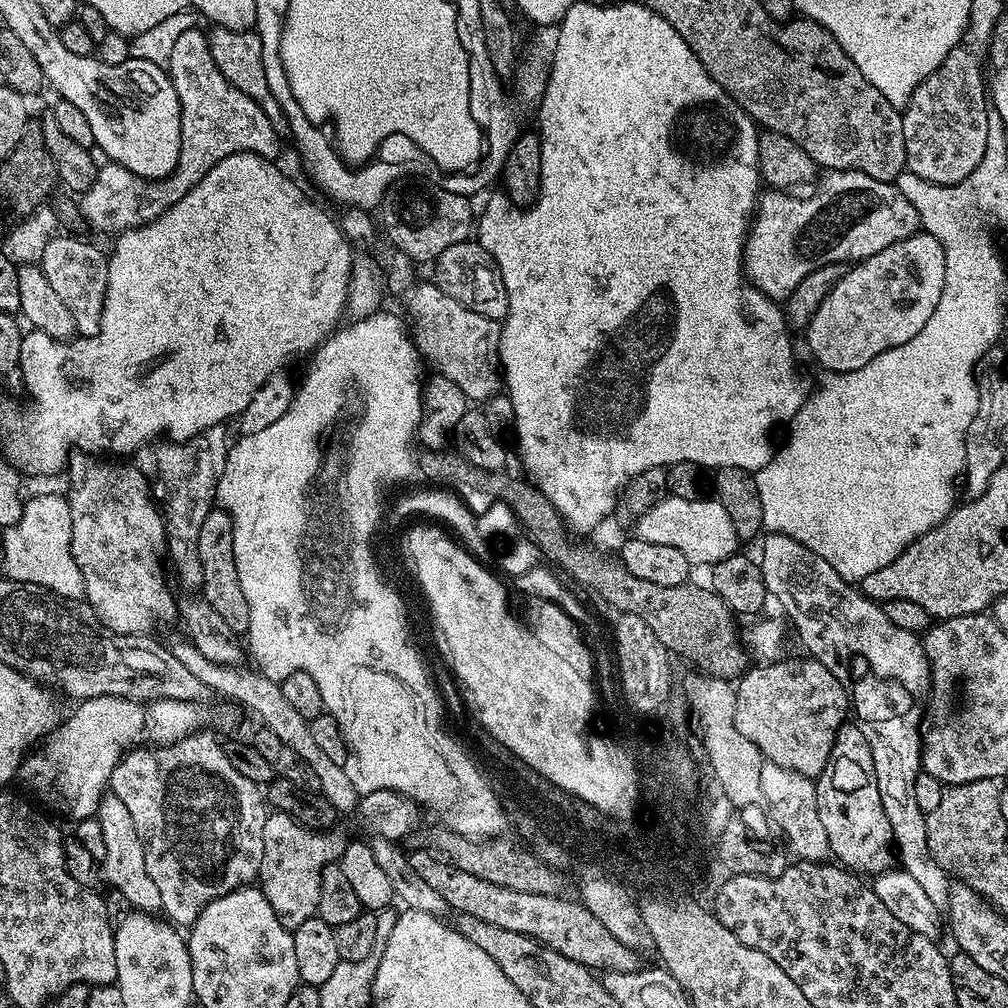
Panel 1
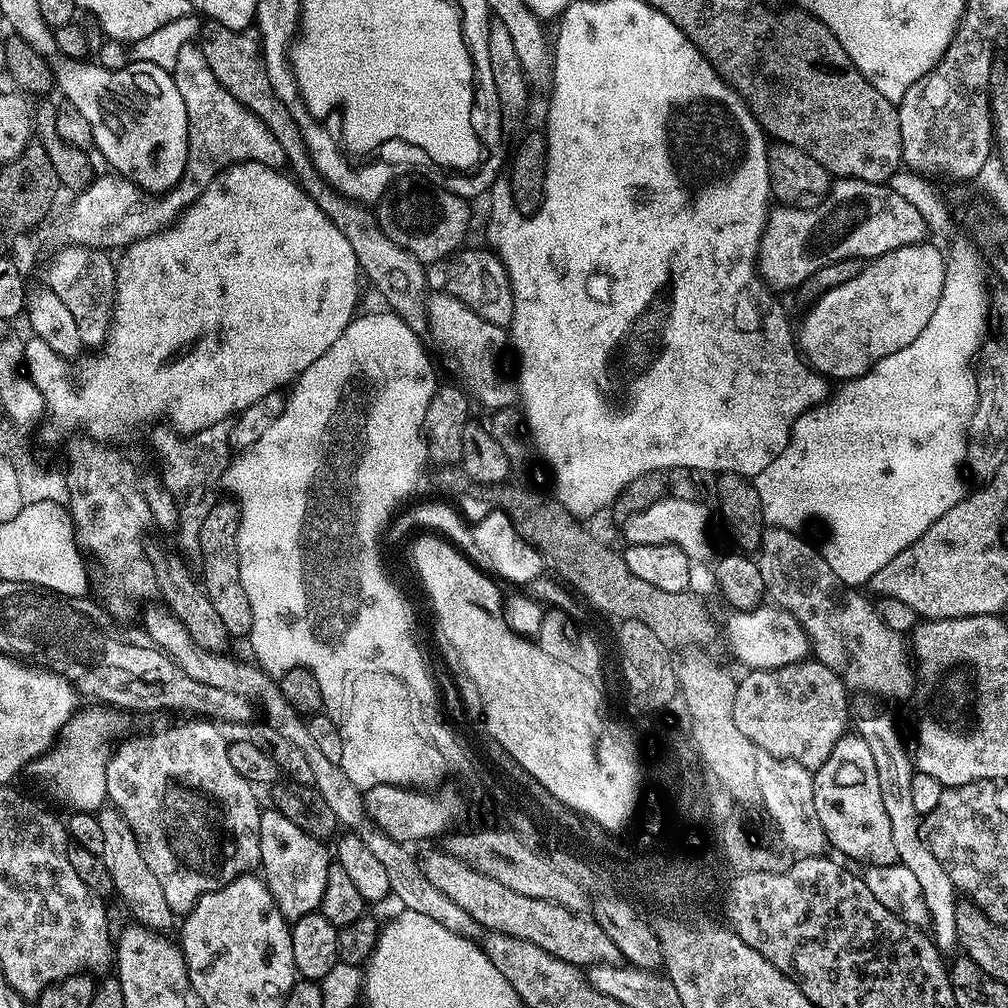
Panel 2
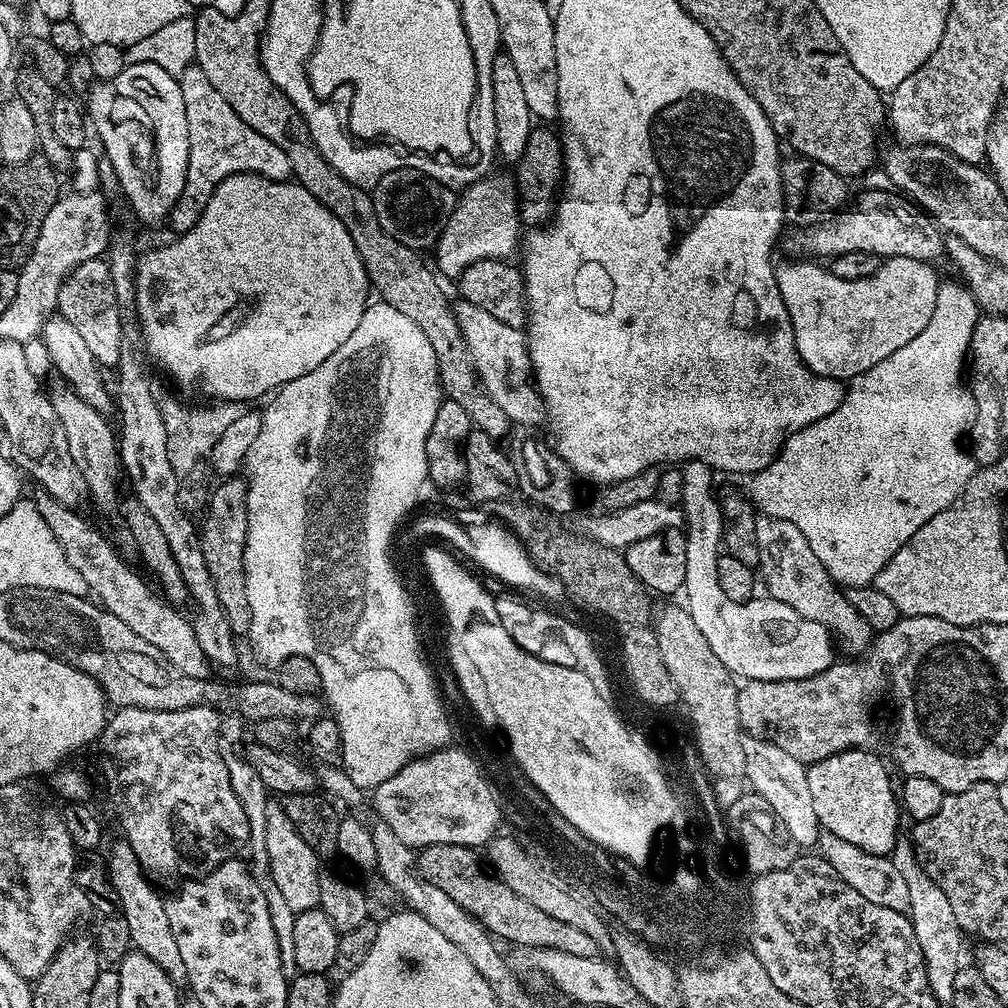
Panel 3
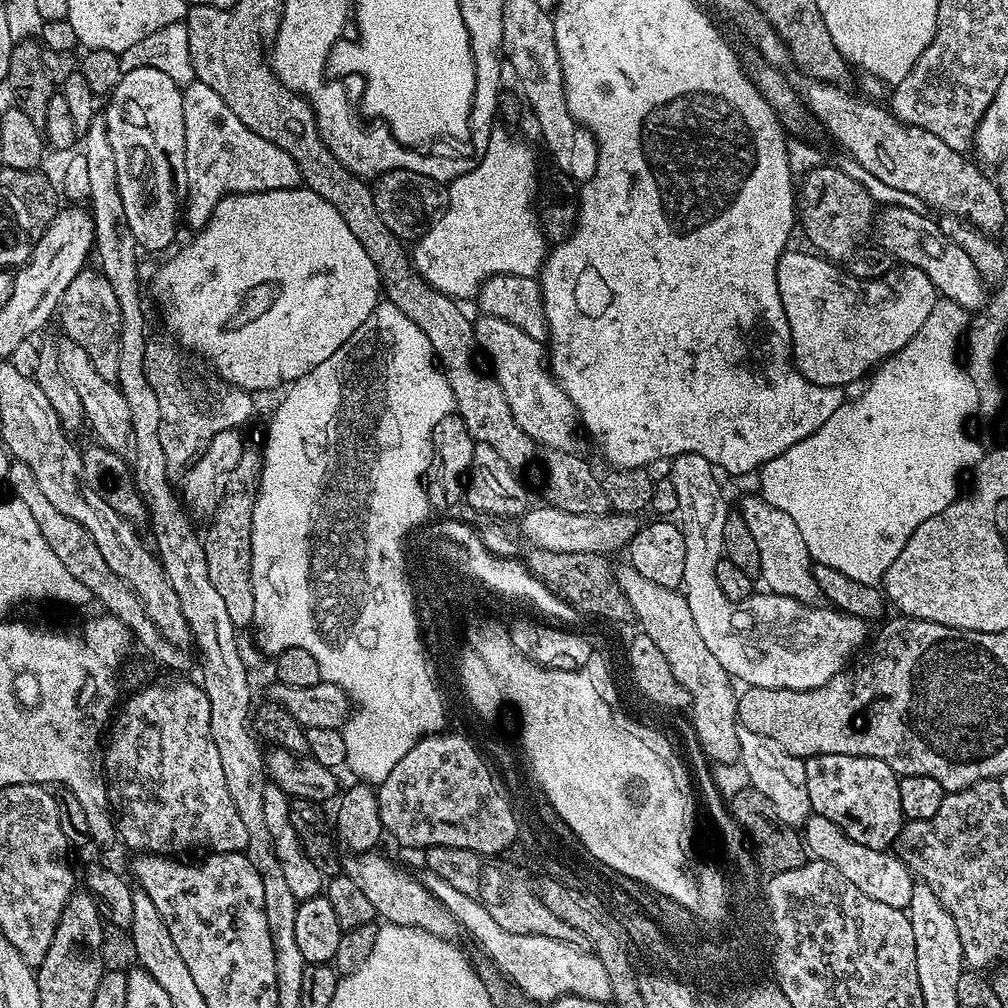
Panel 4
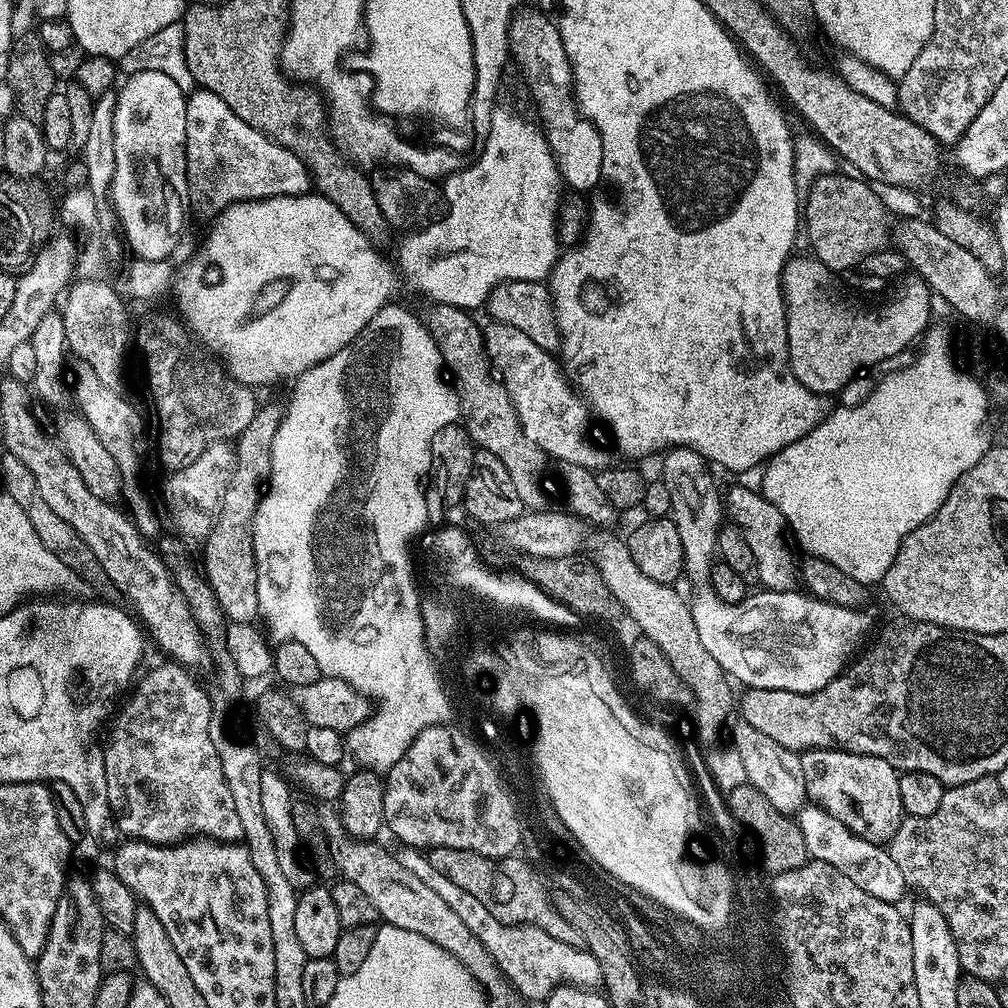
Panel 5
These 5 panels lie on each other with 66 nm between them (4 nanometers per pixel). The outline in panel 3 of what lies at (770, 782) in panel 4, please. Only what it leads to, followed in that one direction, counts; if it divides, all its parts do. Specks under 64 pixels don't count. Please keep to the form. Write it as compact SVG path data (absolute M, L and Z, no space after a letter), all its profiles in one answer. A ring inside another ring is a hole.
M745 735L743 750L746 757L744 776L751 789L762 794L766 802L771 804L775 816L797 847L813 849L819 843L822 829L810 793L807 767L786 754L781 747L774 746L768 740L759 740L756 736Z

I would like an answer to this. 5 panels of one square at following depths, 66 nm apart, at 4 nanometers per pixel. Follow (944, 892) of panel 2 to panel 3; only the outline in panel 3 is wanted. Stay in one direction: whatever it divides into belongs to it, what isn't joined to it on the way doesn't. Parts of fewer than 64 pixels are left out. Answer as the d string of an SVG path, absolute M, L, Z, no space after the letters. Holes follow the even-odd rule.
M897 843L890 853L890 859L894 862L894 866L898 866L898 870L910 886L910 919L918 944L922 946L922 958L926 962L926 978L930 990L941 1005L951 1005L954 974L958 974L958 970L962 967L960 960L962 933L958 926L958 918L954 918L950 898L946 898L944 891L932 879L929 869L922 863L921 857L911 843Z

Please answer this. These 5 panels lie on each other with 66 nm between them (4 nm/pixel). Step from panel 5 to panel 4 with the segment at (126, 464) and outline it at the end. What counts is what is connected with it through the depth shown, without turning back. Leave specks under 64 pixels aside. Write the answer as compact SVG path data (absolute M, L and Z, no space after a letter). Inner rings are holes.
M67 338L61 339L61 341L58 344L58 366L68 385L74 390L78 390L78 394L82 398L86 422L96 431L97 438L95 439L108 450L123 453L129 447L132 435L130 406L126 402L126 398L113 381L102 378L102 374L98 374L98 370L94 370L90 356L86 354L86 350L82 350L82 346L78 346L73 340Z

